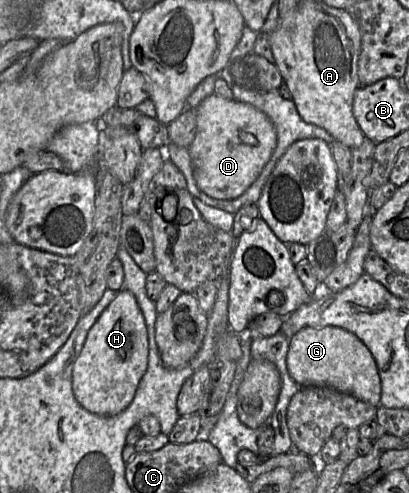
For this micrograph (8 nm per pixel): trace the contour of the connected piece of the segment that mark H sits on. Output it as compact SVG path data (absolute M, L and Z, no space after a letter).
M121 289L90 328L75 361L72 390L77 402L99 416L114 416L133 401L148 366L149 342L145 318L134 295Z

